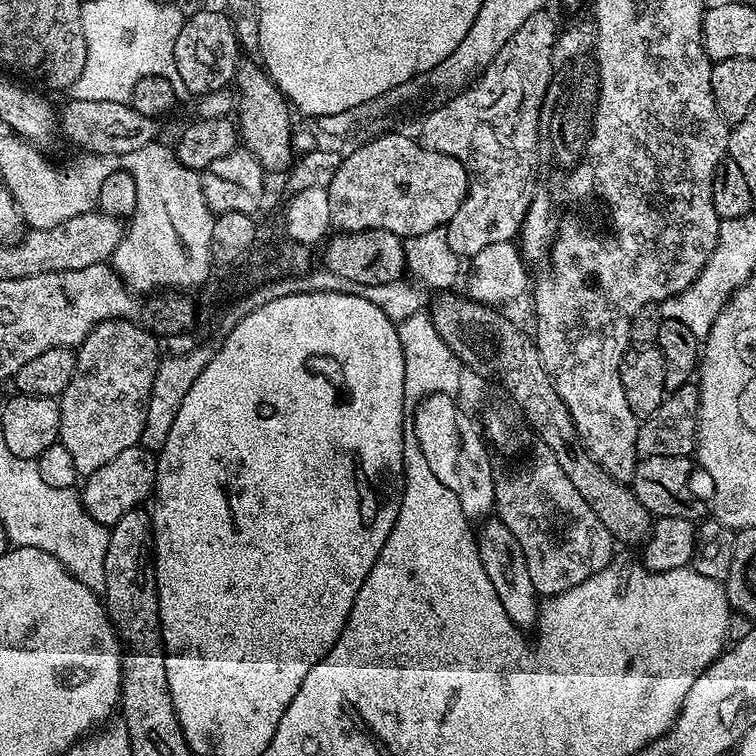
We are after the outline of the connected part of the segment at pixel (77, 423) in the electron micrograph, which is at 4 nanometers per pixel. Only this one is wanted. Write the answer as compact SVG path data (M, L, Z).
M107 320L94 326L75 349L76 373L70 386L58 397L58 443L66 446L66 451L74 457L74 466L81 477L94 474L94 470L113 461L122 450L140 444L154 374L162 359L157 337L142 325L134 320Z

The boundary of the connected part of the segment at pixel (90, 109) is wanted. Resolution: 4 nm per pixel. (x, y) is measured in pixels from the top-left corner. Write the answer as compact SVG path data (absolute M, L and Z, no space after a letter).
M69 99L68 105L58 112L58 128L64 136L72 144L80 147L79 151L84 154L93 156L114 156L122 157L130 154L134 150L142 150L142 146L153 143L157 139L156 124L157 117L147 116L146 114L138 114L138 110L134 110L131 103L123 104L122 102L110 102L109 100L74 100Z

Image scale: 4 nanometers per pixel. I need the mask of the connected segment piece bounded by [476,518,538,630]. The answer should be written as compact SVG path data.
M499 518L485 519L478 528L476 549L494 586L494 594L502 602L510 622L514 622L521 630L531 629L538 615L538 593L534 582L530 582L530 566L526 566L526 554L522 554L518 538L510 534L510 526L503 524Z

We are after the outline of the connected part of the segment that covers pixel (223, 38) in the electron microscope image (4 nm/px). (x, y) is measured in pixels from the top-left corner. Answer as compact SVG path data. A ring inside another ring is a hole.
M223 11L220 12L196 12L187 17L178 30L178 38L174 42L174 66L178 66L178 74L175 79L181 85L185 84L190 91L196 92L197 97L205 96L211 92L225 91L236 79L236 66L241 63L242 49L236 41L234 26Z

